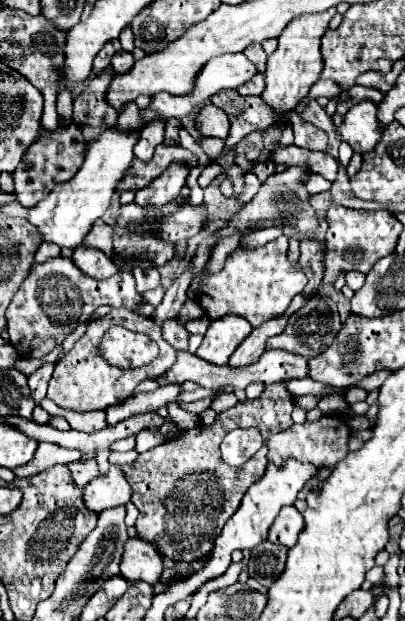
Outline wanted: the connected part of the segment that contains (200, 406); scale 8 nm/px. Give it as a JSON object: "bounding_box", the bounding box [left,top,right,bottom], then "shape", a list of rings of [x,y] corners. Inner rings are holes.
{"bounding_box":[181,395,215,415],"shape":[[[215,395],[213,397],[205,397],[201,401],[195,401],[195,403],[181,403],[181,407],[187,409],[187,411],[191,411],[191,413],[195,413],[195,415],[199,415],[199,413],[203,413],[211,405],[213,399],[215,399]]]}

